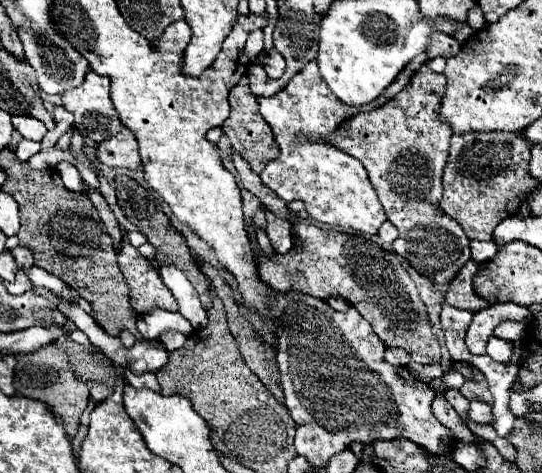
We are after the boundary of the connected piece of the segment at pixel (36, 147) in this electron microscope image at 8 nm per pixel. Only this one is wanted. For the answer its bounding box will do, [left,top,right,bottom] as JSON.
[16,139,40,161]

